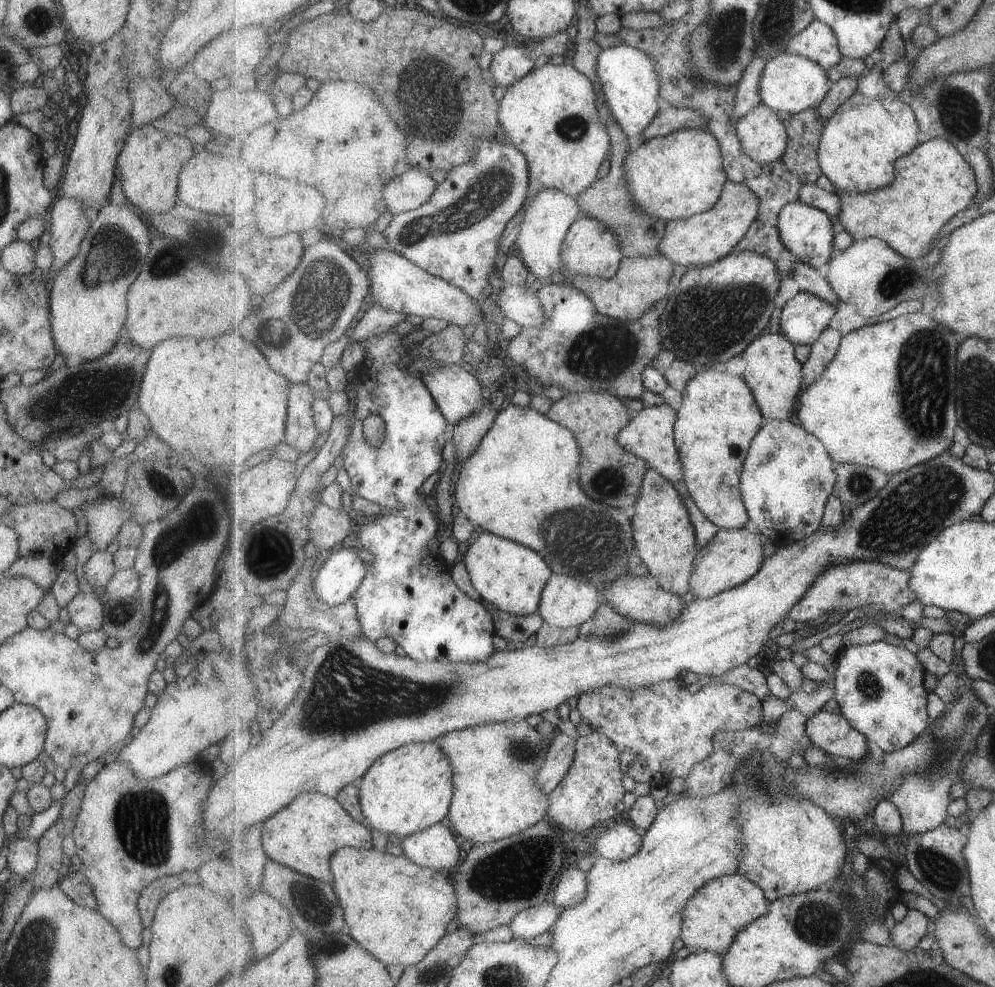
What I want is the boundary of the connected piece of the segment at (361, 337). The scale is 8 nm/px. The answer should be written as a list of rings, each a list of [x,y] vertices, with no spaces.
[[[373,305],[355,326],[349,341],[351,344],[362,344],[365,340],[371,340],[375,336],[389,333],[393,326],[397,326],[399,322],[405,322],[405,320],[407,321],[405,314],[391,312],[383,306]]]

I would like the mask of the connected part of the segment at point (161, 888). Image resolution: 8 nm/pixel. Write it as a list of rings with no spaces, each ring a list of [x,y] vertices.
[[[169,875],[167,878],[153,880],[144,890],[139,892],[137,900],[137,912],[139,912],[143,928],[150,927],[152,924],[155,908],[158,906],[159,899],[163,899],[168,888],[181,886],[178,876]]]

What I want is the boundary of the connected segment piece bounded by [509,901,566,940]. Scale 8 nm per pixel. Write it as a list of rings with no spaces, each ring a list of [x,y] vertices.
[[[551,901],[523,910],[510,924],[510,931],[514,938],[534,939],[553,927],[565,910],[563,907],[555,906]]]

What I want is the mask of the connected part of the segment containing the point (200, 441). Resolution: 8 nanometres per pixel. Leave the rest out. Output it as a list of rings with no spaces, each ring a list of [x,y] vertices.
[[[217,336],[213,340],[195,340],[195,338],[169,338],[159,342],[155,348],[150,351],[149,360],[145,362],[145,370],[139,391],[137,394],[136,405],[140,407],[142,414],[150,423],[150,429],[157,437],[163,441],[171,450],[177,450],[179,454],[183,454],[186,458],[197,458],[203,464],[219,464],[219,466],[227,466],[227,464],[246,464],[255,461],[260,457],[270,455],[276,445],[279,445],[286,439],[286,423],[288,418],[288,409],[290,408],[290,391],[291,382],[285,376],[275,372],[270,366],[263,352],[258,346],[245,340],[243,336]]]

